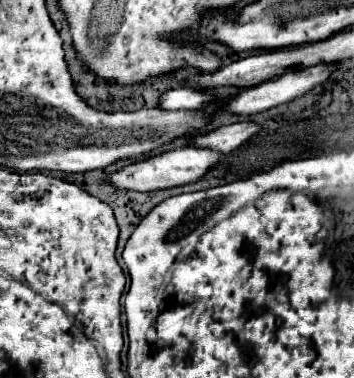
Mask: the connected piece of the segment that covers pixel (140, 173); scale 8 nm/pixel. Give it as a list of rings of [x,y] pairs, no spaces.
[[[177,148],[177,150],[169,150],[145,160],[137,160],[113,174],[107,176],[107,182],[113,184],[115,188],[121,190],[137,190],[137,192],[151,192],[151,190],[161,190],[161,188],[171,188],[171,186],[181,186],[187,182],[195,182],[199,180],[213,164],[217,164],[221,158],[219,152],[215,150],[205,150],[205,148]]]

